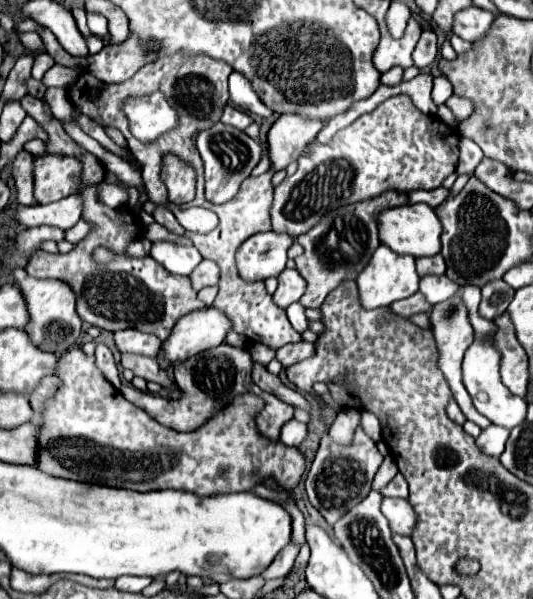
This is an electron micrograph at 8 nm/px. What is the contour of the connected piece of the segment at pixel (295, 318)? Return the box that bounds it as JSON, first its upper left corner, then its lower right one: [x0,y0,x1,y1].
[287,302,307,332]

